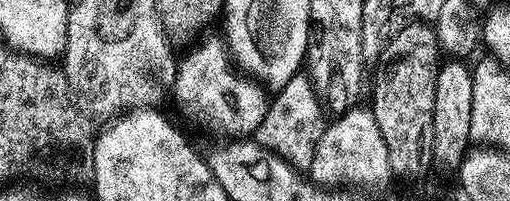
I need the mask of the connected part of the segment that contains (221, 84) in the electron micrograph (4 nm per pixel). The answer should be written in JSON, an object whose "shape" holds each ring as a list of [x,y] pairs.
{"shape":[[[211,37],[200,45],[195,45],[184,57],[178,58],[175,66],[175,83],[173,86],[175,101],[179,109],[191,121],[196,121],[203,129],[223,137],[219,139],[247,139],[261,127],[261,119],[265,119],[269,104],[269,93],[258,81],[240,71],[227,48],[226,40]]]}

